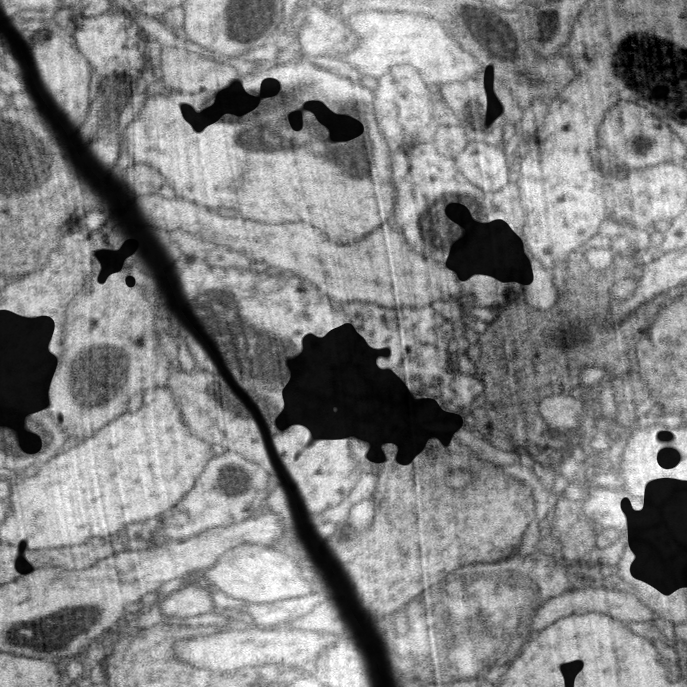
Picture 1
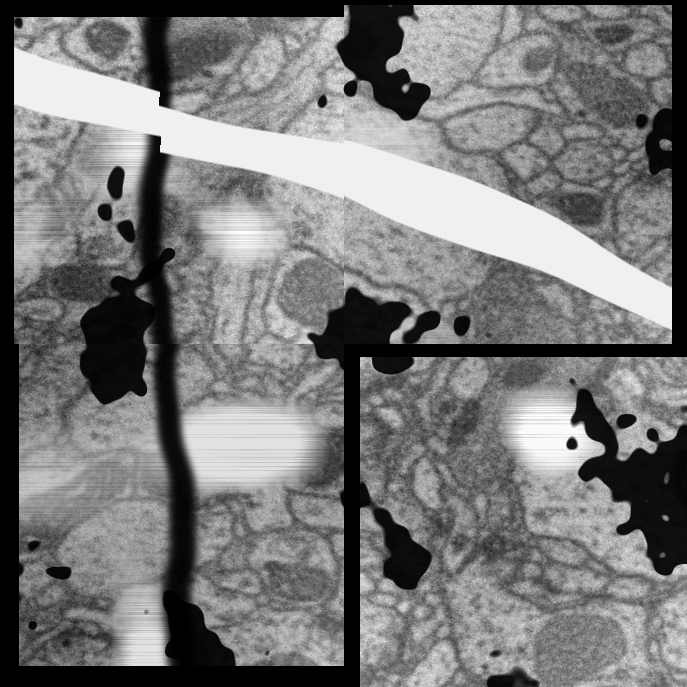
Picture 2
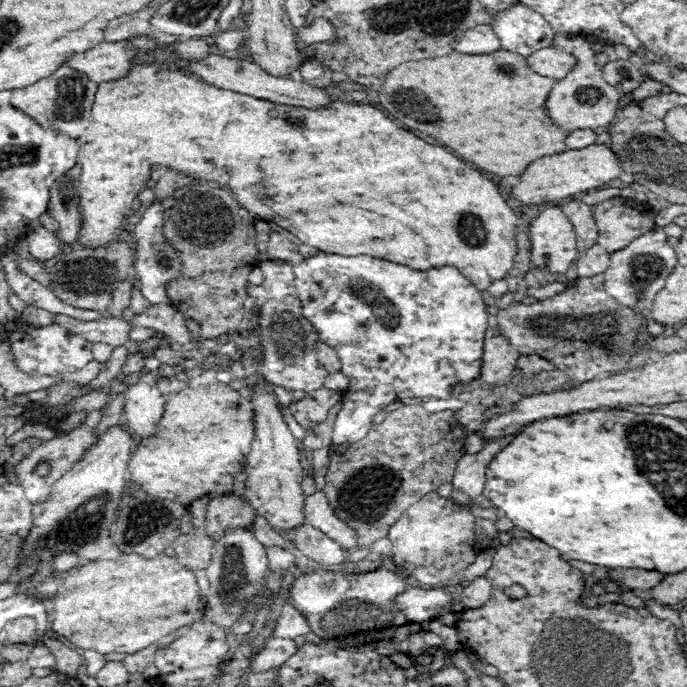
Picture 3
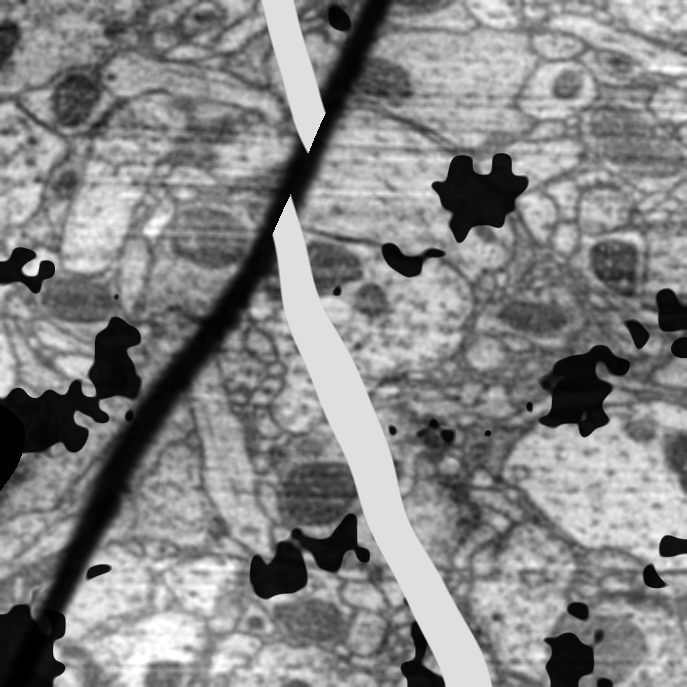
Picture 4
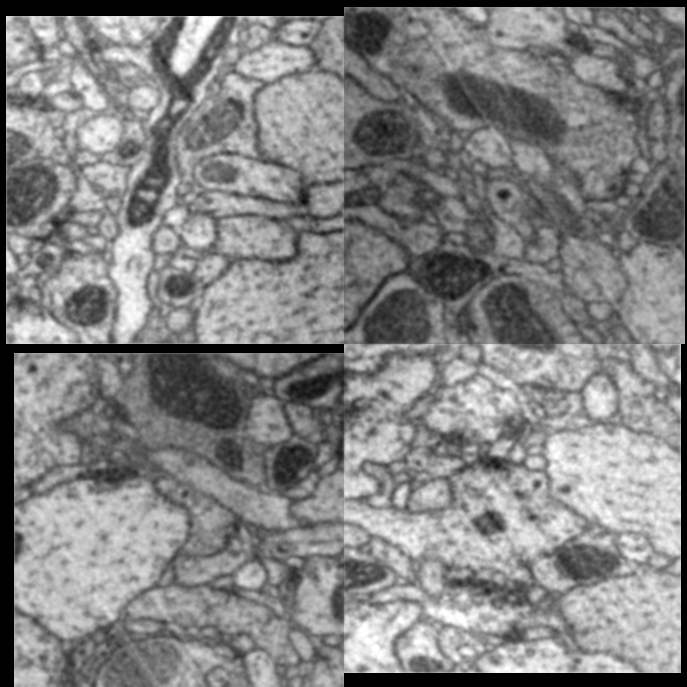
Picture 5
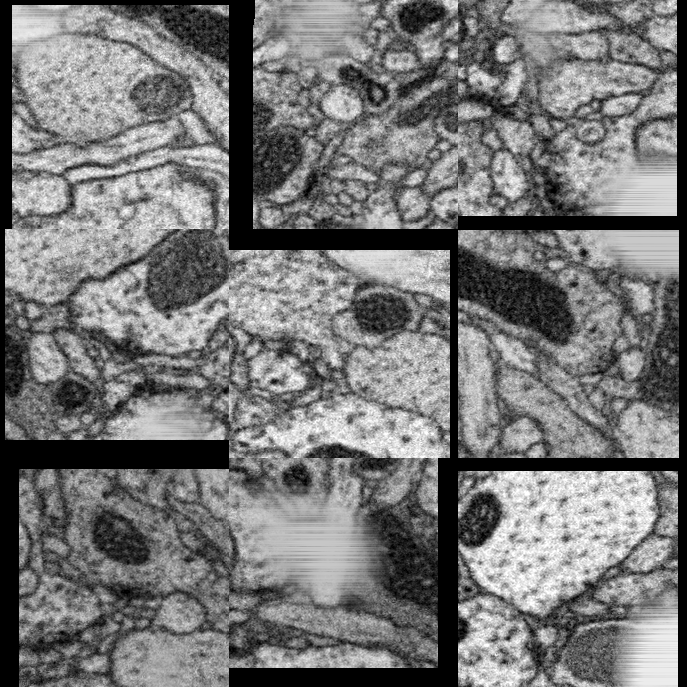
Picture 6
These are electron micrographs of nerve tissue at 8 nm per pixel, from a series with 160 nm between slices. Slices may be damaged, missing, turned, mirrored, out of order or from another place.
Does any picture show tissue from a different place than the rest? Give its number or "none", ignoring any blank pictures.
1

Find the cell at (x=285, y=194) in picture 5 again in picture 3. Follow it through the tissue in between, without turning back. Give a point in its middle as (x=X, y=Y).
(x=582, y=101)

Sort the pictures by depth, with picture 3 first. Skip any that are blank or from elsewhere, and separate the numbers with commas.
3, 4, 2, 6, 5

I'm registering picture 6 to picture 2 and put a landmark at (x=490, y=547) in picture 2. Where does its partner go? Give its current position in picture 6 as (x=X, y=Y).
(x=463, y=76)

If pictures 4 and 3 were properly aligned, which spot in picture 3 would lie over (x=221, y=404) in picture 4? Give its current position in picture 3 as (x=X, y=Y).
(x=275, y=414)

